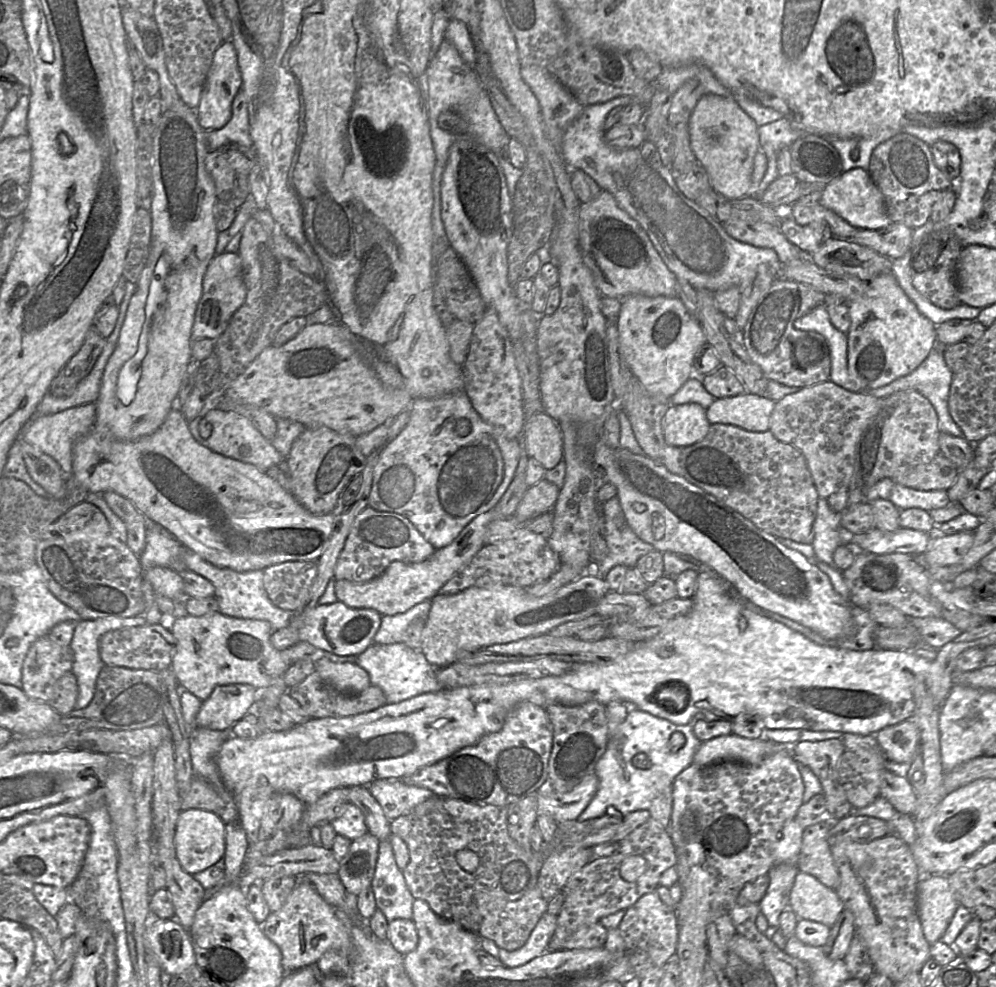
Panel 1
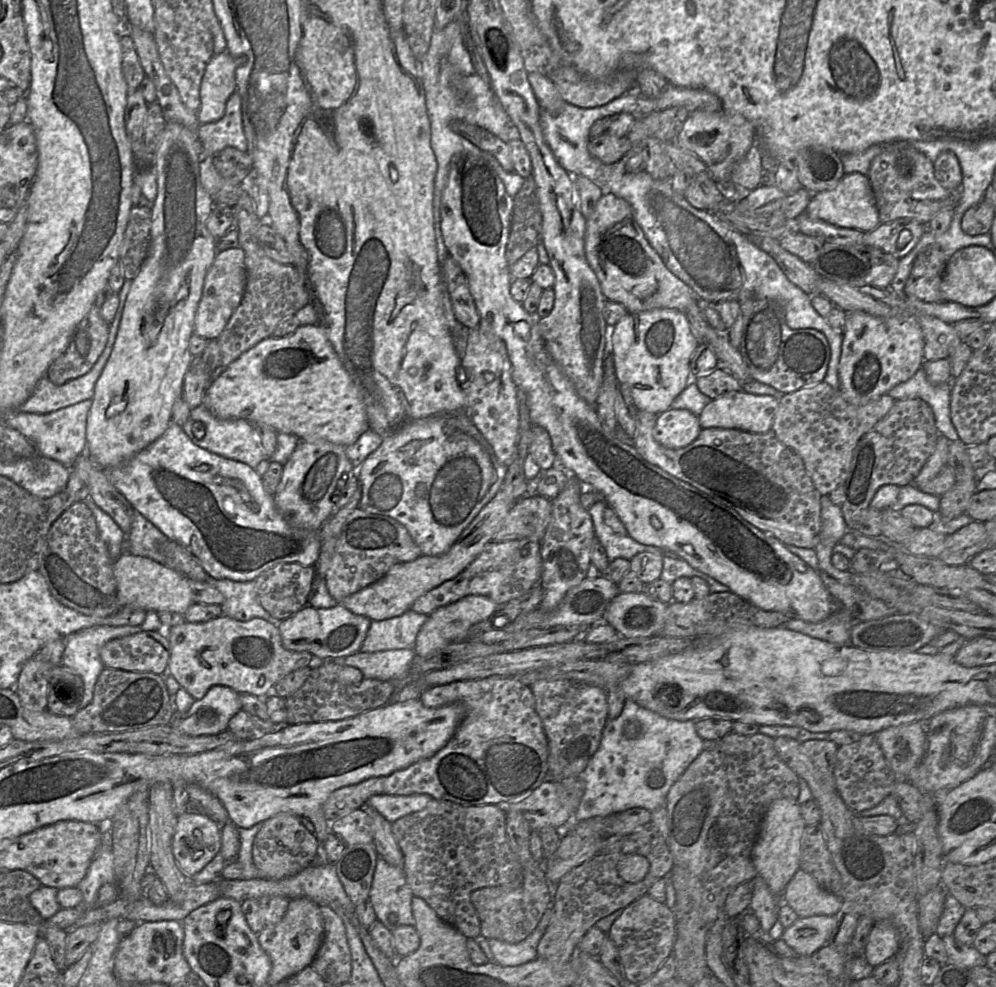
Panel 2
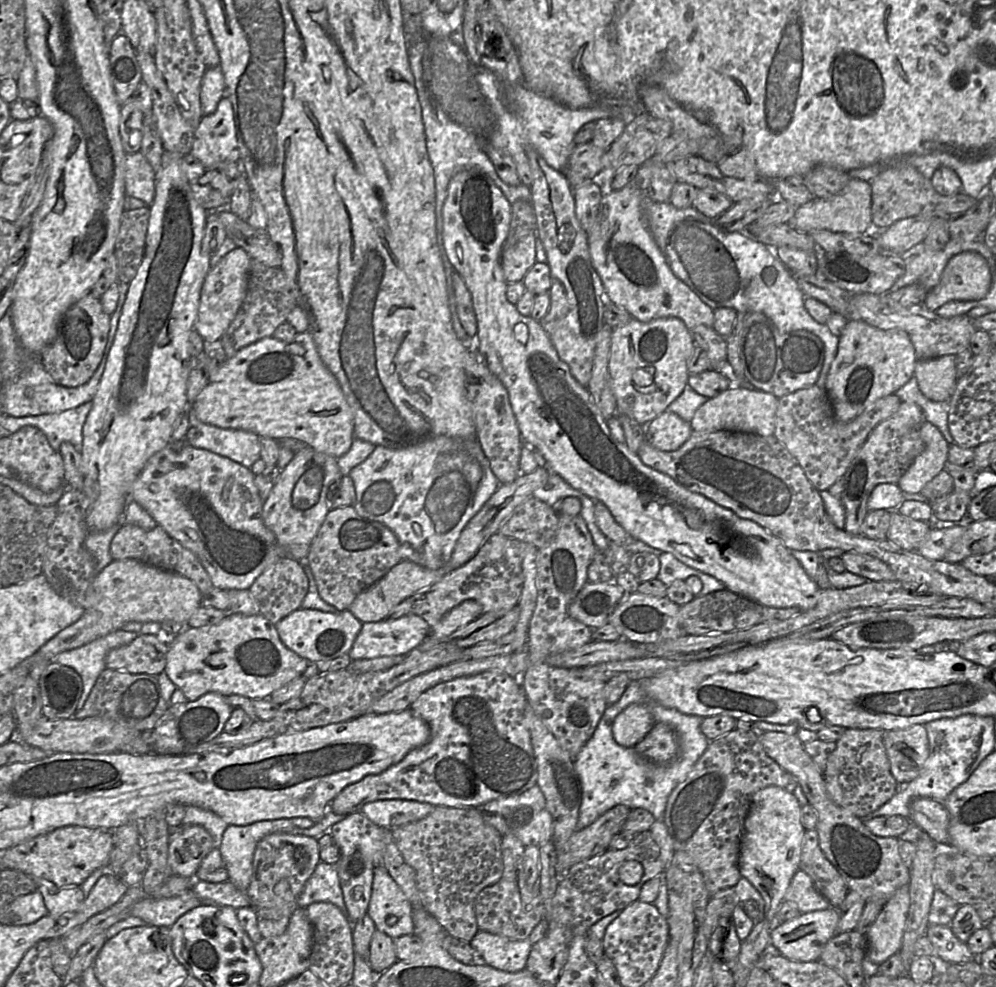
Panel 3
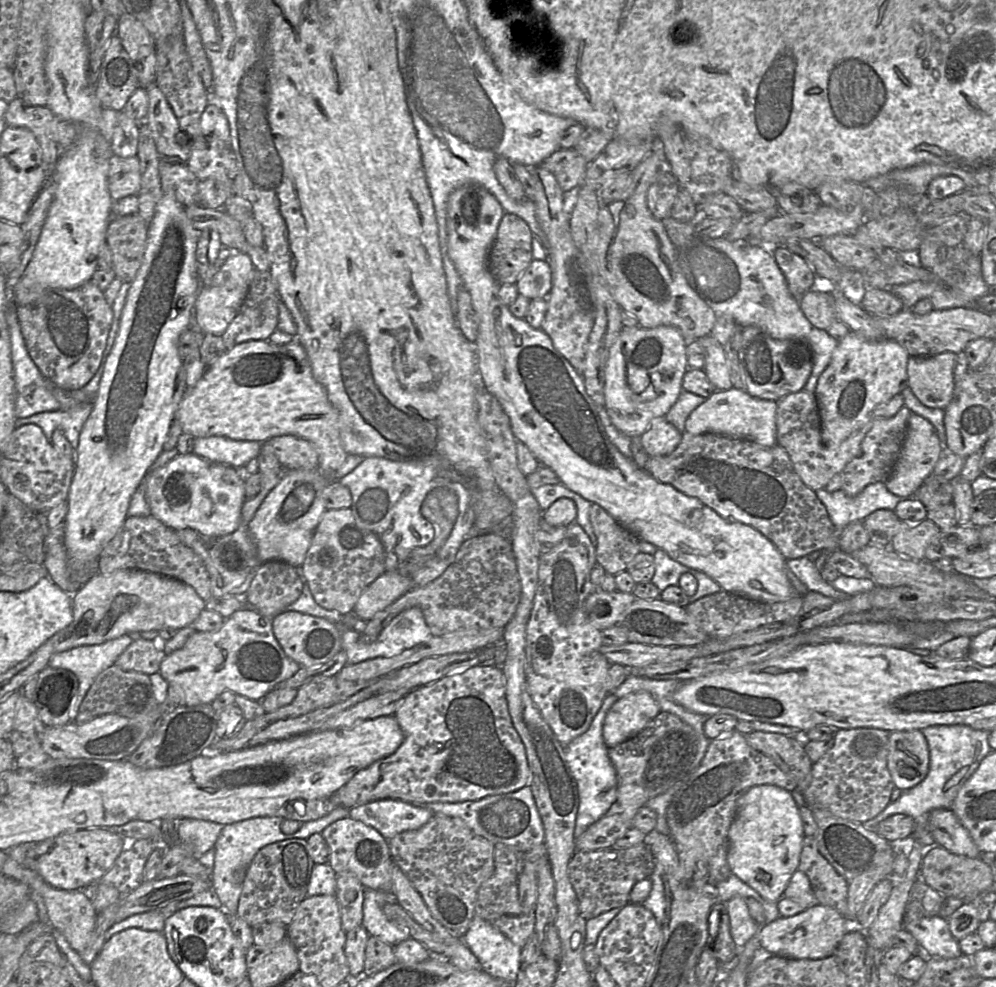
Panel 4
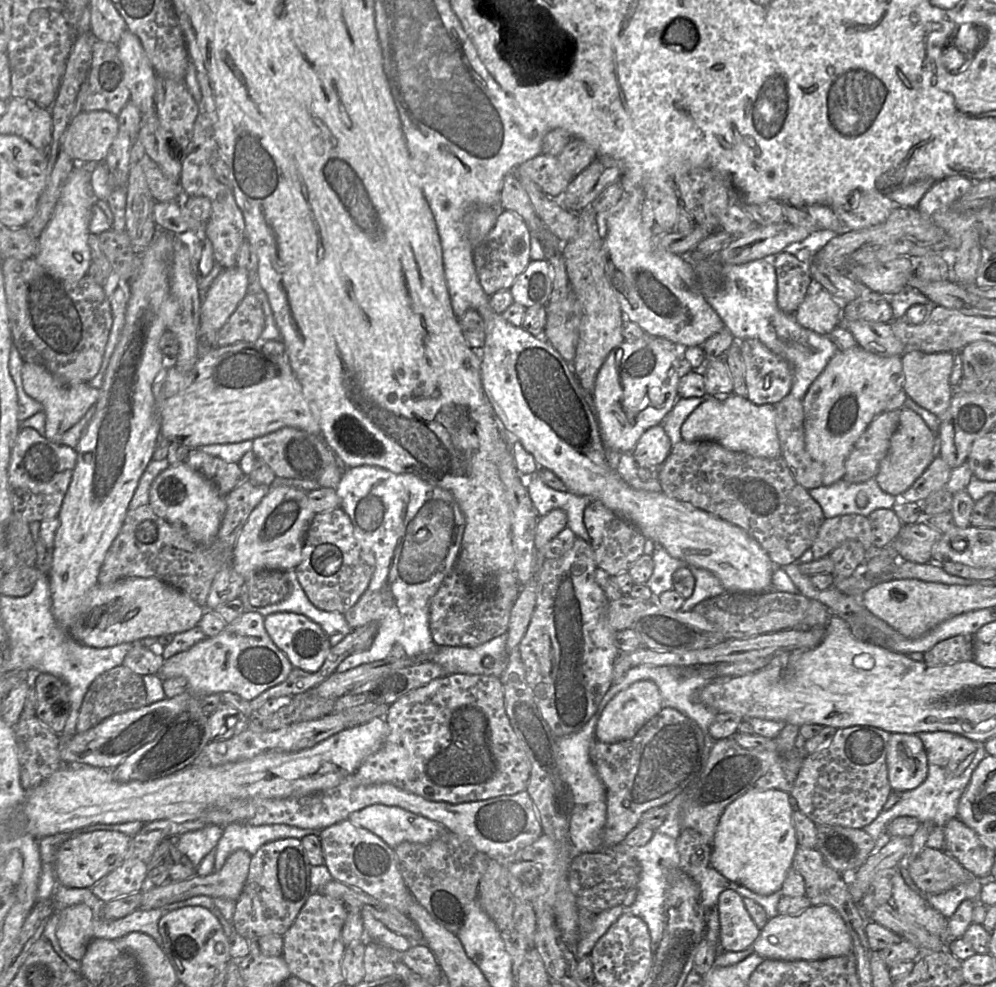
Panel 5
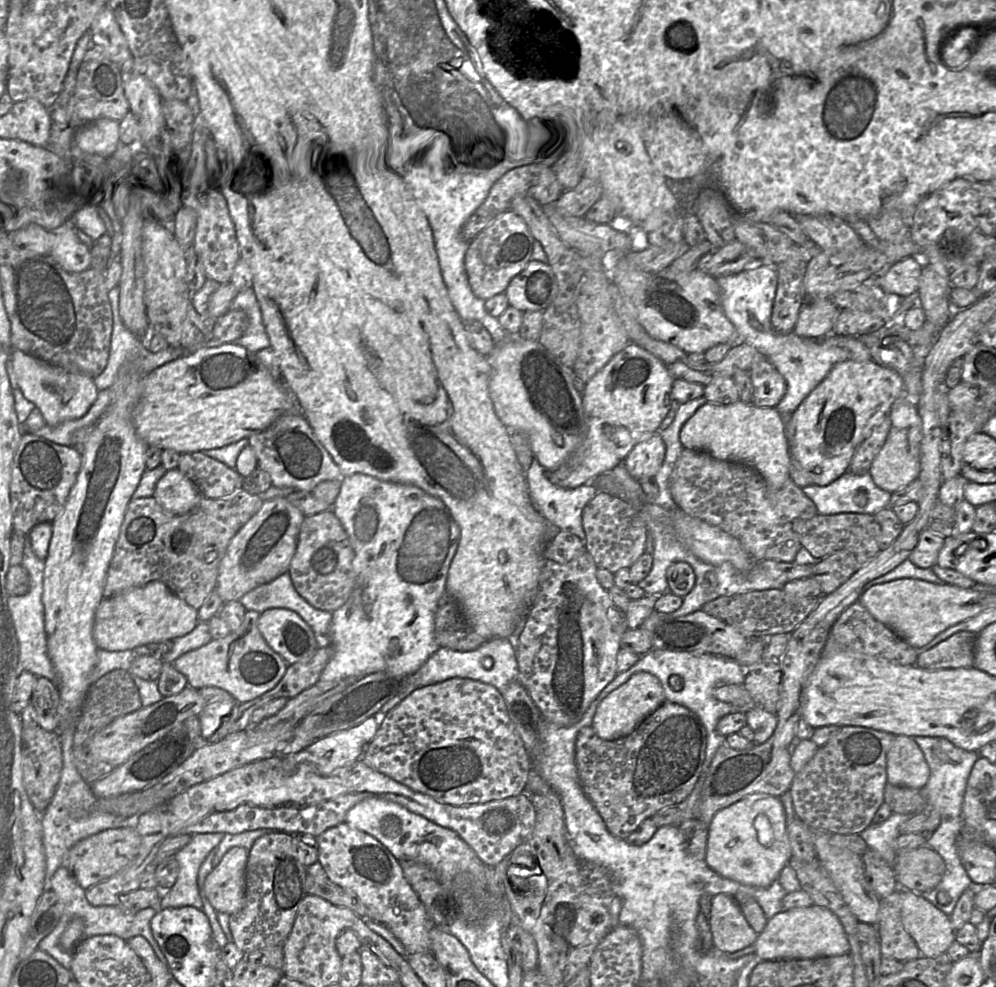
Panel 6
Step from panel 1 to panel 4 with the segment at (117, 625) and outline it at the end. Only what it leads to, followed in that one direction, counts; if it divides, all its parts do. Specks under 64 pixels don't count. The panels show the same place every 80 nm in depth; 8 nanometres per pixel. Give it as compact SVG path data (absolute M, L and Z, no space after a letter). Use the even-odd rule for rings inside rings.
M123 635L98 645L79 646L54 654L49 665L73 672L79 682L75 703L70 711L70 721L75 721L80 705L95 678L113 666L117 658L133 642L131 635Z

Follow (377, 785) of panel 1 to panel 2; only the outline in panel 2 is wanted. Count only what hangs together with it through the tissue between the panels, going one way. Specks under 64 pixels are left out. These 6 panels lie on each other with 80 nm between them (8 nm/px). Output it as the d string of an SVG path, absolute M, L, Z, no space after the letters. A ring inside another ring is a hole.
M427 794L374 795L366 805L377 810L392 824L406 815L423 810L432 800Z

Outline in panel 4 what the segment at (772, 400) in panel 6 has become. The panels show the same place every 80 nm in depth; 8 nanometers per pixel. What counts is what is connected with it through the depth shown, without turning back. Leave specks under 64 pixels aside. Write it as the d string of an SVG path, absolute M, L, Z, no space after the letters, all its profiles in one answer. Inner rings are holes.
M758 326L741 328L739 361L746 391L753 397L779 401L804 388L813 368L812 348L805 339L774 339Z

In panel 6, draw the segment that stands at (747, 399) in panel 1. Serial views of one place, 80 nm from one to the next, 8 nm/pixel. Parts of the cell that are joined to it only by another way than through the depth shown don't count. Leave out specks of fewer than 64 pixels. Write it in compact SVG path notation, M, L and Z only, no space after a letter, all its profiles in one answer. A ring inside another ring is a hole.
M740 400L727 405L706 402L683 425L679 438L684 449L704 451L715 459L756 469L771 493L780 490L790 479L789 445L784 423L775 407L757 407Z

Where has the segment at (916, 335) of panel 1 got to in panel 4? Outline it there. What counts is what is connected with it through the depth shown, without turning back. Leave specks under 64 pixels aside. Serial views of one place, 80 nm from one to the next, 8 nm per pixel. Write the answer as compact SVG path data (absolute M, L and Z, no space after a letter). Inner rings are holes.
M850 330L838 341L814 391L821 418L821 439L825 446L837 447L870 419L878 405L907 387L909 357L906 349L891 339L871 341Z

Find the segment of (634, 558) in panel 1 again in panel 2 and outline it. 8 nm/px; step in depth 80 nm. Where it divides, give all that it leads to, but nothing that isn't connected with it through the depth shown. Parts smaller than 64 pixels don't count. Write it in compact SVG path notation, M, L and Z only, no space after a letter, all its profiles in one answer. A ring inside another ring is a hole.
M605 501L596 502L588 512L592 518L595 537L600 541L606 551L609 562L624 558L631 560L635 555L649 552L663 556L663 550L655 546L644 545L634 540L629 535L616 534L604 521L604 510L608 506Z

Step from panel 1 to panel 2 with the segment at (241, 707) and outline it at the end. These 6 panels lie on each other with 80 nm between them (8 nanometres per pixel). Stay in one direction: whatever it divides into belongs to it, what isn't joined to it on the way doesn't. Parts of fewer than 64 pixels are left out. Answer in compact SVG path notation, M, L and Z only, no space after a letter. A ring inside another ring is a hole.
M215 685L206 695L195 700L185 713L177 713L170 725L190 736L216 735L228 729L230 719L240 710L240 693Z

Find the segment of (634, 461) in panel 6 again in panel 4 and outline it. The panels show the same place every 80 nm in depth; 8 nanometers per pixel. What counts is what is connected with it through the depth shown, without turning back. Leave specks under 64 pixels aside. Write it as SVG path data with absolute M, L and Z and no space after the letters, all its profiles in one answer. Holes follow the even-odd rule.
M665 417L655 418L640 436L649 457L662 457L672 453L682 440L682 433Z

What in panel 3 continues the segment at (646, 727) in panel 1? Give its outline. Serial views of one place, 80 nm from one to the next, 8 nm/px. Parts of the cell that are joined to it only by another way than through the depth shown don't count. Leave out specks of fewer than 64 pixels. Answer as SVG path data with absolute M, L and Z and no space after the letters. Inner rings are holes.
M640 681L629 682L621 698L616 703L606 707L593 736L574 758L574 768L582 790L576 831L586 828L602 814L617 805L625 805L631 810L643 808L648 810L655 820L664 820L669 795L687 777L710 743L700 728L703 719L664 707L648 699ZM631 704L646 705L655 722L665 723L676 730L679 737L679 751L671 762L664 765L654 764L641 757L634 747L620 746L614 740L613 722L617 715Z

